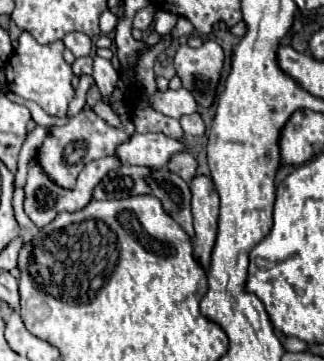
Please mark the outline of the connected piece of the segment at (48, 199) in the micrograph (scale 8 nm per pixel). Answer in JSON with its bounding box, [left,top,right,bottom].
[25,155,121,229]

